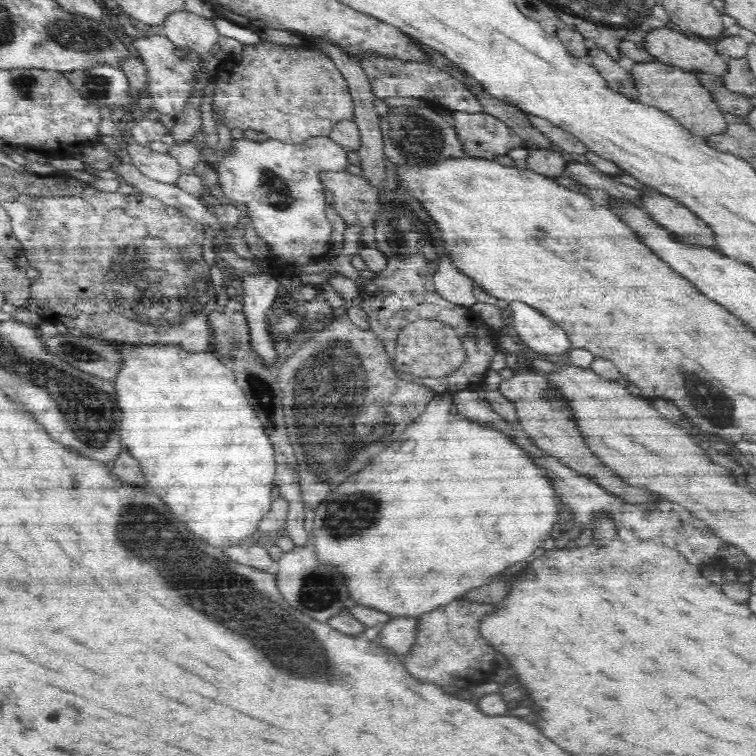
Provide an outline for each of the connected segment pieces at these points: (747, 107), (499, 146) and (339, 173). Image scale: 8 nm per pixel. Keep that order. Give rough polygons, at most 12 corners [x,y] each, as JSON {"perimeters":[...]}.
{"perimeters":[[[696,74],[723,112],[745,117],[750,97],[728,90],[718,77]],[[451,110],[464,153],[495,159],[526,145],[480,110]],[[346,169],[318,170],[333,210],[350,227],[371,231],[376,189]]]}

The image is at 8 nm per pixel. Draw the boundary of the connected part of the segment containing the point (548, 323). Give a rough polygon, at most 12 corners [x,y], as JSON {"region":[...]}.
{"region":[[512,302],[510,324],[534,352],[572,350],[566,332],[522,302]]}

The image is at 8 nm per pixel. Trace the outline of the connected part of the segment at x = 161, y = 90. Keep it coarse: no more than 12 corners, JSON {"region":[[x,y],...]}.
{"region":[[162,33],[135,40],[150,73],[144,112],[155,106],[176,118],[203,64],[176,55]]}

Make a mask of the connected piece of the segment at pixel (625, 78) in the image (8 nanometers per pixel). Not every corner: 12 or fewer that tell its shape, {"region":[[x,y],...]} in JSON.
{"region":[[588,45],[592,66],[610,88],[634,97],[632,77],[607,52]]}

